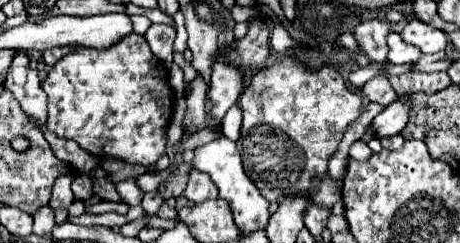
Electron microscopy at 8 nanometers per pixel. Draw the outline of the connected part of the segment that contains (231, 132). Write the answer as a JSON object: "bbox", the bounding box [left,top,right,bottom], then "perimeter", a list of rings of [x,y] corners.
{"bbox":[221,105,241,141],"perimeter":[[[233,105],[221,121],[221,131],[227,139],[237,141],[241,137],[241,107]]]}

